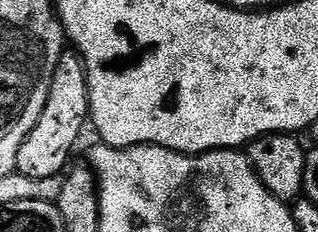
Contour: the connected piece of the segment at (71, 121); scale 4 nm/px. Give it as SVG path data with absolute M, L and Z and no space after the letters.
M67 48L60 56L60 64L56 64L56 72L52 72L52 88L48 88L44 112L40 112L36 128L32 128L24 144L20 144L20 156L16 156L17 173L33 180L61 175L71 165L70 157L78 146L78 137L81 136L82 129L88 126L89 118L90 97L86 66L73 49Z

